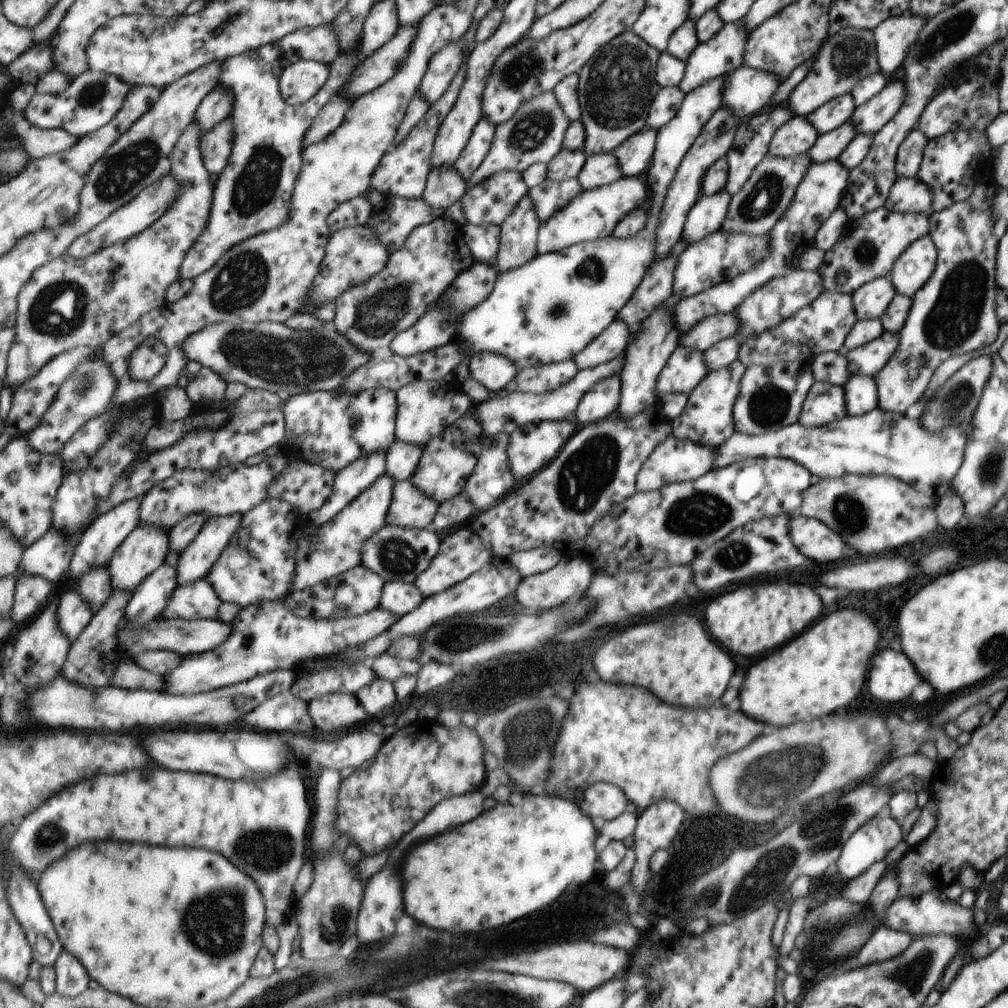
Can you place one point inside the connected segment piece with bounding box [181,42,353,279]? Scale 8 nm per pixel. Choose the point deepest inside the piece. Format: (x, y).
(254, 194)

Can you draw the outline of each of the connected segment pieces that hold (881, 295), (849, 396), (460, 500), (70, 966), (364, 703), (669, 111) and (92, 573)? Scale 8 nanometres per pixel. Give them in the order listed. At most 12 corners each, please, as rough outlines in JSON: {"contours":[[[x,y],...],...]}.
{"contours":[[[887,276],[850,294],[858,320],[879,319],[895,293]],[[850,375],[845,389],[851,416],[878,406],[874,377]],[[465,494],[439,503],[430,528],[443,532],[459,526],[475,508]],[[63,950],[54,968],[56,992],[75,998],[89,988],[89,972]],[[379,678],[354,695],[368,716],[396,700],[392,682]],[[678,86],[661,87],[646,114],[649,128],[667,124],[684,94]],[[109,566],[89,570],[78,581],[91,610],[113,592]]]}

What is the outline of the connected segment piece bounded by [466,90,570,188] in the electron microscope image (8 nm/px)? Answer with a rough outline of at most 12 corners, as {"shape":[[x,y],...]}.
{"shape":[[553,90],[496,127],[466,188],[522,173],[563,148],[570,120]]}

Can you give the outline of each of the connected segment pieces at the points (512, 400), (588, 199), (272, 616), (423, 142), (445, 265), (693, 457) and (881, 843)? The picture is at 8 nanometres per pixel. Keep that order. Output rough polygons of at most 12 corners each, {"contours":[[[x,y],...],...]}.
{"contours":[[[625,357],[578,370],[551,392],[490,395],[468,416],[485,438],[573,417],[595,383],[622,372]],[[644,176],[581,190],[541,222],[538,254],[605,238],[646,208]],[[284,601],[239,612],[233,636],[187,656],[171,694],[209,692],[343,654],[399,618],[329,620]],[[459,66],[401,144],[379,159],[370,189],[422,198],[434,139],[458,98]],[[461,224],[411,230],[339,296],[336,330],[387,348],[475,263]],[[667,436],[642,463],[637,490],[711,471],[717,448]],[[889,812],[867,820],[835,863],[840,882],[859,876],[895,848]]]}

